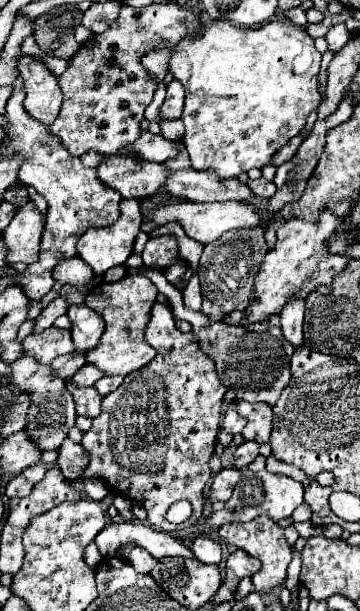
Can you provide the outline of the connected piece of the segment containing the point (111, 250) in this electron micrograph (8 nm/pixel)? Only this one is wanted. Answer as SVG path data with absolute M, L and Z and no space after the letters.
M124 199L120 203L120 207L122 207L122 215L120 215L120 219L114 225L88 229L78 239L78 245L76 245L78 247L78 255L92 267L94 273L106 273L110 267L126 263L126 259L134 251L134 241L136 241L136 235L140 233L140 223L142 223L140 207L138 207L138 201L136 199Z

